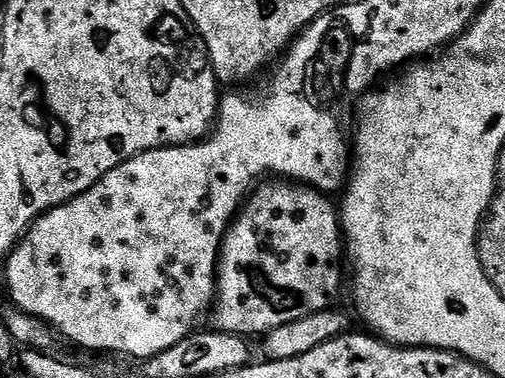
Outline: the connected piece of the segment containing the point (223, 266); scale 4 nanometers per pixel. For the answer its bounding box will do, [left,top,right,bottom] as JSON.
[210,180,346,336]

